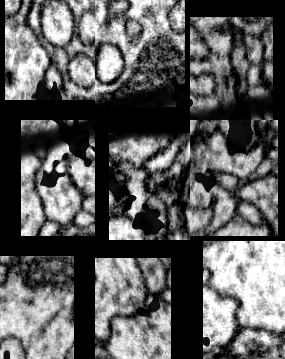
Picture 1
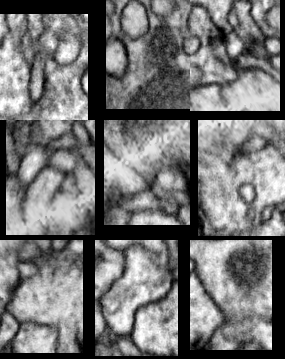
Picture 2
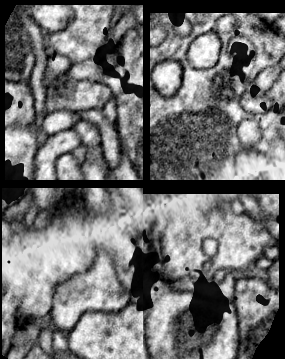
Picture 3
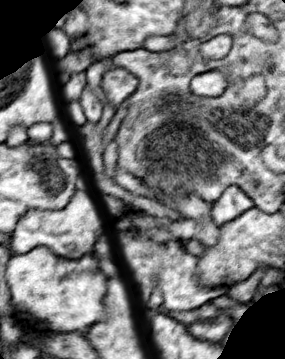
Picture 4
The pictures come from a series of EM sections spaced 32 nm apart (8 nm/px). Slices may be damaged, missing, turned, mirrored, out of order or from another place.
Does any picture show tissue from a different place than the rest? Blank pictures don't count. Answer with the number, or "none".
none

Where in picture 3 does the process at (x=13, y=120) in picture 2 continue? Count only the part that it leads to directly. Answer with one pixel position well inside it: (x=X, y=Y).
(x=58, y=65)

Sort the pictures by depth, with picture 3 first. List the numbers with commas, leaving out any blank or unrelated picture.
3, 2, 4, 1

